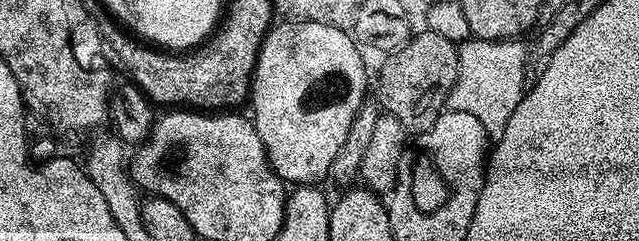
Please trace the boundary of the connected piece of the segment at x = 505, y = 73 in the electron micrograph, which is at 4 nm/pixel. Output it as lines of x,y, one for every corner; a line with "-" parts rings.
467,39
458,45
458,74
450,92
448,108
472,115
484,126
487,138
498,141
512,119
512,111
520,103
526,84
528,49
518,39
504,41
479,41

